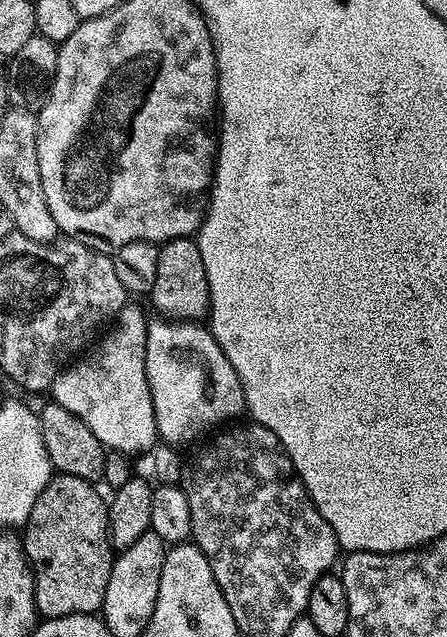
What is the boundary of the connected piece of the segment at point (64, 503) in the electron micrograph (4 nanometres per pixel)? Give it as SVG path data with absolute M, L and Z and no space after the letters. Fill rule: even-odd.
M56 472L41 495L37 495L37 503L33 503L33 511L29 511L27 524L22 526L23 551L35 575L35 607L40 618L98 614L102 610L105 587L109 587L109 575L116 554L111 548L108 502L95 489L98 488L92 482L77 479L77 475Z

